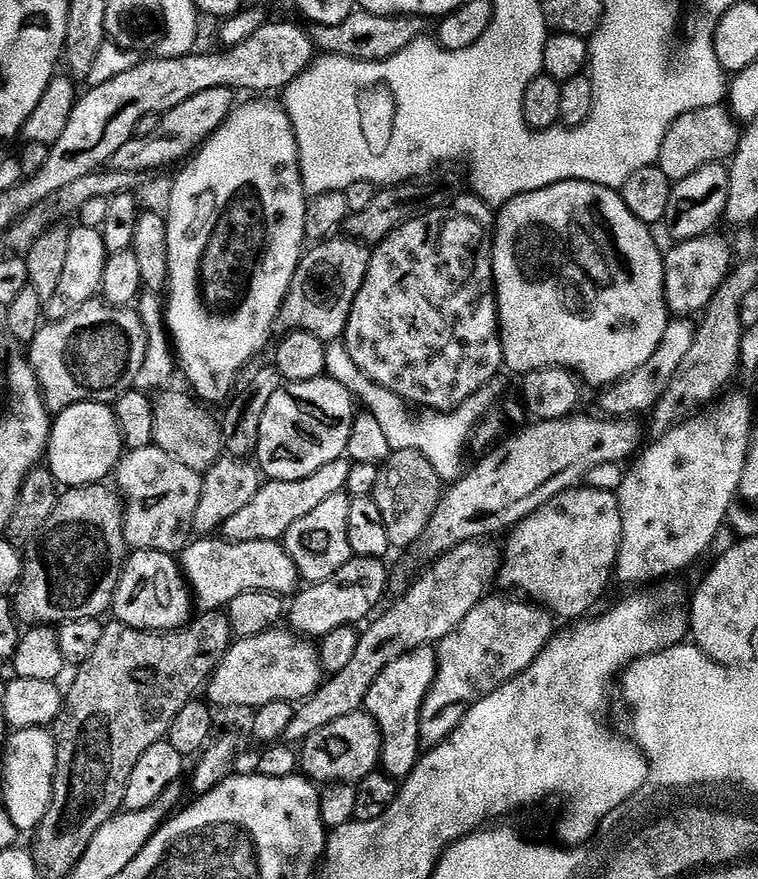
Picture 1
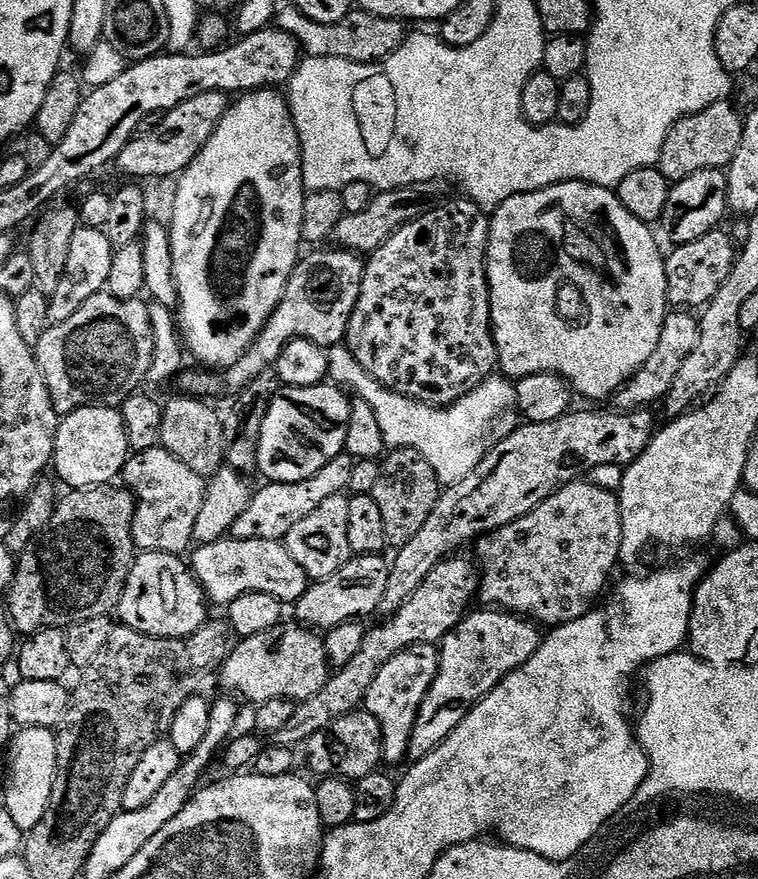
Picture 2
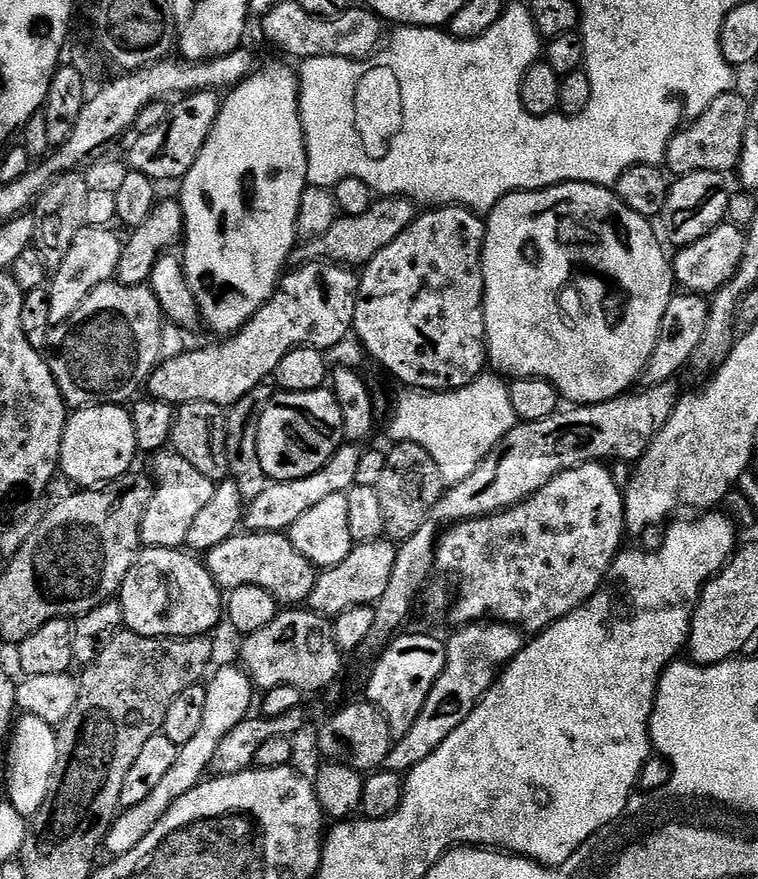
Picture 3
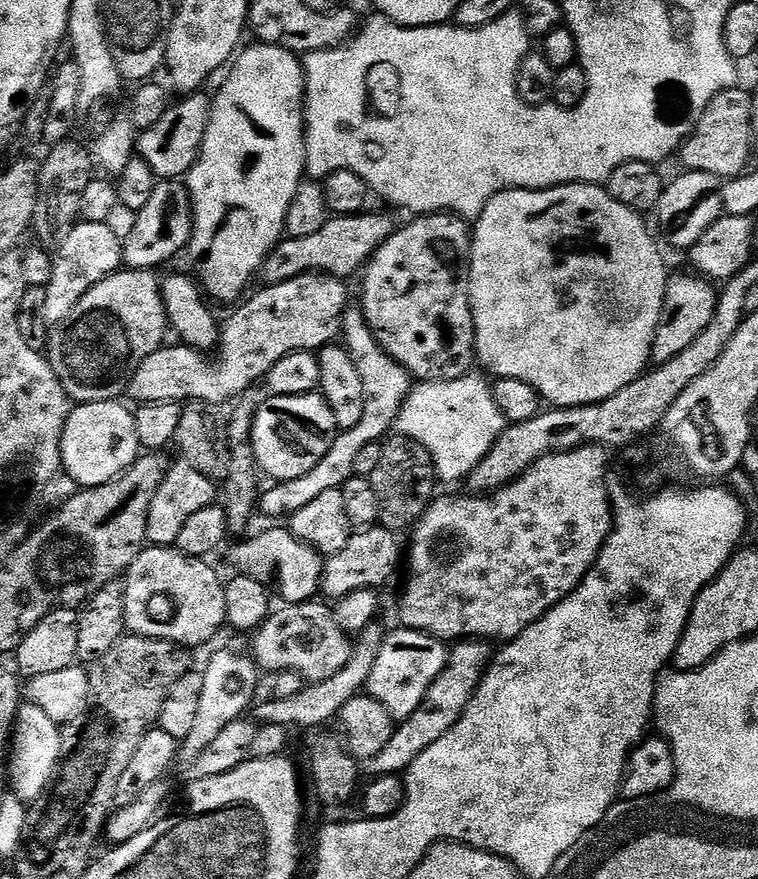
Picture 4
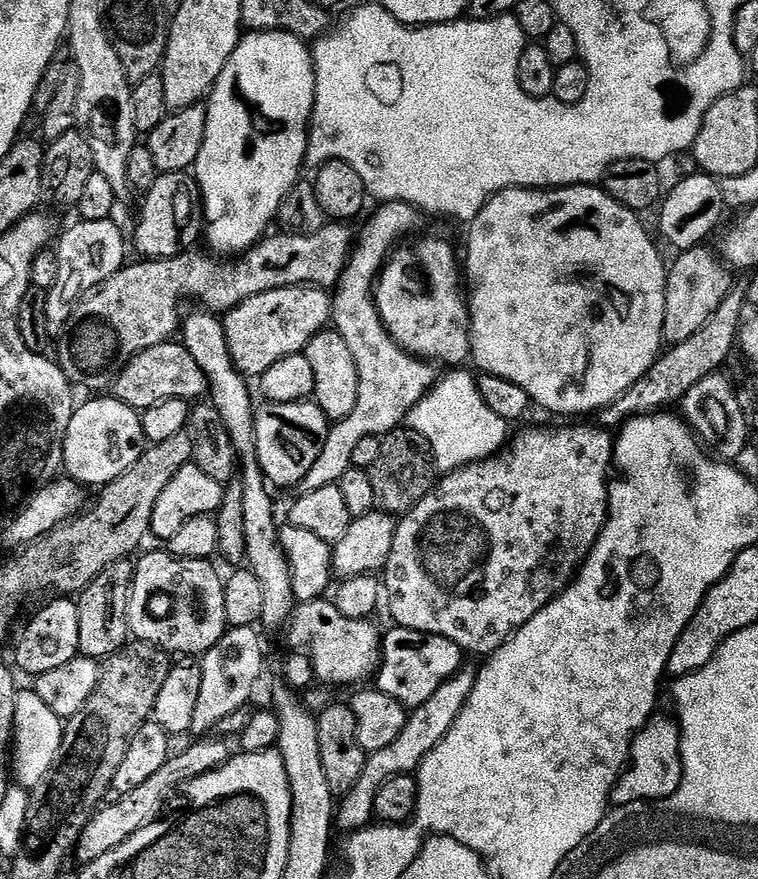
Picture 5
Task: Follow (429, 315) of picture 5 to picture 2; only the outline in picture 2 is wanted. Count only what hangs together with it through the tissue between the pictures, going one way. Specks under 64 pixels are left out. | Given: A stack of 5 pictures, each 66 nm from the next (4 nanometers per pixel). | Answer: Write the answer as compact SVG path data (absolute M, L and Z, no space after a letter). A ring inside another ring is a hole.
M459 198L445 208L429 207L417 220L399 228L388 241L367 257L362 278L362 290L358 294L358 302L354 306L354 314L350 318L346 345L354 358L365 367L374 379L384 384L391 391L411 399L431 405L447 406L458 402L463 395L474 390L488 376L497 371L496 347L492 337L492 311L490 310L490 290L488 289L488 225L490 216L473 200Z

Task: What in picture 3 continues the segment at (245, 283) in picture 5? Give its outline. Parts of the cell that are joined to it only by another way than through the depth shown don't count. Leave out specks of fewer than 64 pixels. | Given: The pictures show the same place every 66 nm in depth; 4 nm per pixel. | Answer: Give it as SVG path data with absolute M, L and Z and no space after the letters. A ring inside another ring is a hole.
M385 196L373 202L370 210L366 210L366 214L341 215L340 219L334 222L334 226L326 230L324 236L301 243L295 249L295 259L300 262L311 262L323 258L333 264L366 266L382 249L390 246L390 242L394 242L394 238L398 238L402 230L409 228L416 221L417 215L418 208L413 201L404 196ZM109 282L94 289L86 298L86 302L82 302L82 306L78 306L78 310L70 314L70 318L55 325L48 333L46 359L54 376L54 382L69 409L90 408L93 404L127 405L137 395L135 392L139 388L141 391L142 385L152 375L152 369L162 359L161 327L160 303L152 293L151 287L142 284L126 286L119 282Z

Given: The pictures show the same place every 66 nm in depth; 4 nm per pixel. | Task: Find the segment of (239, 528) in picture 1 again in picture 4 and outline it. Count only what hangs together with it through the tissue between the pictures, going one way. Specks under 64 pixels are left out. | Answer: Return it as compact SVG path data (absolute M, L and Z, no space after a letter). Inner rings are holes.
M349 307L344 313L342 344L348 349L350 358L354 358L354 366L362 378L362 395L366 397L366 410L362 412L358 426L337 435L326 458L322 458L322 462L318 462L318 466L314 466L310 474L302 474L302 478L293 480L281 480L273 483L273 488L263 489L258 508L261 513L273 516L276 519L273 521L283 521L280 520L283 516L284 519L292 517L298 510L302 510L302 506L314 502L314 498L320 497L321 494L326 494L326 490L343 488L344 483L354 475L354 461L358 459L358 453L366 446L381 443L393 431L399 412L414 387L414 377L397 360L390 358L386 350L382 350L359 307Z

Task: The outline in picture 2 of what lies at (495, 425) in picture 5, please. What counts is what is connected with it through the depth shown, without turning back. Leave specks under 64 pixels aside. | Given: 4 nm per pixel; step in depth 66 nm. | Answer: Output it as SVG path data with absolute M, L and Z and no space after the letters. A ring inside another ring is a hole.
M333 345L327 353L329 379L347 391L352 390L357 399L370 404L377 416L385 445L389 449L418 450L433 466L441 485L445 487L457 484L478 466L496 441L494 436L489 436L492 428L516 400L515 383L509 377L493 374L456 403L447 406L426 404L391 391L378 382L354 358L347 345Z

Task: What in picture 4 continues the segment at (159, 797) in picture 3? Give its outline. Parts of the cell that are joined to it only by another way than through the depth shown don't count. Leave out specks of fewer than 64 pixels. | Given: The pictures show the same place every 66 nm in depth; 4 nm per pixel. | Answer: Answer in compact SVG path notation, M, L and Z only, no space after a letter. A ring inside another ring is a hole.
M224 648L221 652L214 653L208 668L203 669L202 699L198 705L194 727L179 745L178 756L181 761L187 762L198 758L198 754L202 754L202 750L206 750L206 746L210 746L210 742L214 742L214 738L220 731L226 730L226 726L230 726L230 722L241 719L248 707L248 711L253 707L254 701L257 699L256 672L258 673L258 665L247 651L244 652L239 652L236 648Z

